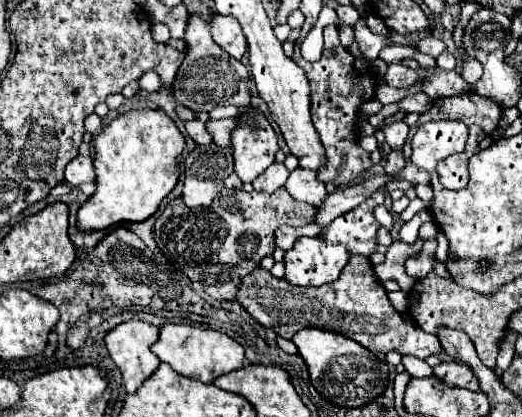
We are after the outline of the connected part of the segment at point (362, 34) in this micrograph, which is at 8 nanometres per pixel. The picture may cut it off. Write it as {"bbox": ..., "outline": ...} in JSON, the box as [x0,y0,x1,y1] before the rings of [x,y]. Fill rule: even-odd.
{"bbox":[354,17,392,59],"outline":[[[362,17],[356,25],[354,25],[354,41],[358,43],[358,49],[362,53],[364,59],[376,59],[378,53],[384,49],[384,43],[392,41],[392,35],[388,33],[386,37],[376,35],[368,29],[366,25],[366,17]]]}

